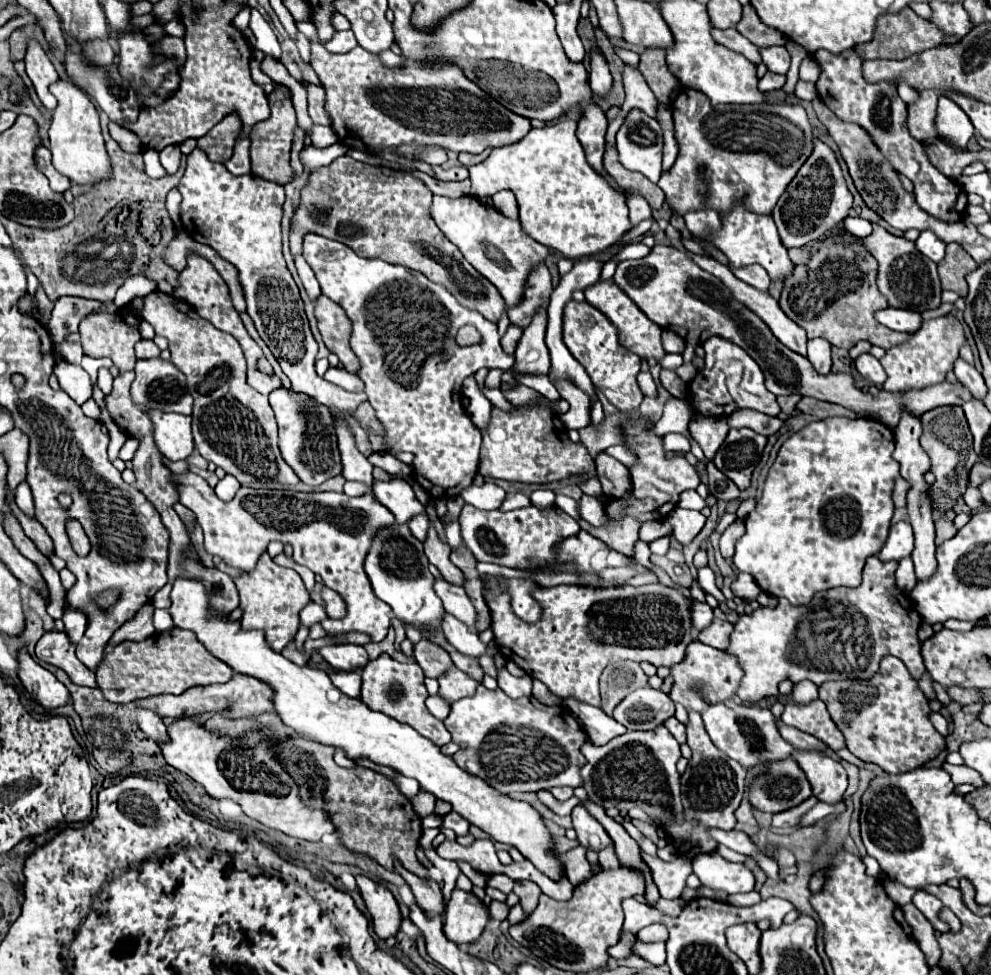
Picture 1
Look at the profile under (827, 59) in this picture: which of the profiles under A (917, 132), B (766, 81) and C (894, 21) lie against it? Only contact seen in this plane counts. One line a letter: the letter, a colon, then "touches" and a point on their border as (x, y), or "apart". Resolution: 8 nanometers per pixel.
A: touches (908, 128)
B: apart
C: touches (858, 54)

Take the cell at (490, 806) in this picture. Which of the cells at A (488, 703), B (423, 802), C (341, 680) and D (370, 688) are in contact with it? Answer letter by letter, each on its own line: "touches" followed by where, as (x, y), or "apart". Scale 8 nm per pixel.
A: touches (478, 777)
B: touches (429, 792)
C: touches (338, 687)
D: touches (399, 721)

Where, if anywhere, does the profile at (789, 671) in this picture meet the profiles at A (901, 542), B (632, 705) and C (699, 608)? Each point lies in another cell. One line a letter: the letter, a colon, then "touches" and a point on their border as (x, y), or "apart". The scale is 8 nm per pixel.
A: touches (886, 561)
B: apart
C: apart

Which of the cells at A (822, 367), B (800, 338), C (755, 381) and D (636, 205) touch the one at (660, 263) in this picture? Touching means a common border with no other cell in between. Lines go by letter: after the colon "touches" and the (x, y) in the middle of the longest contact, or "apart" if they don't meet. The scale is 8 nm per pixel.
A: touches (815, 369)
B: touches (743, 304)
C: touches (749, 355)
D: apart

